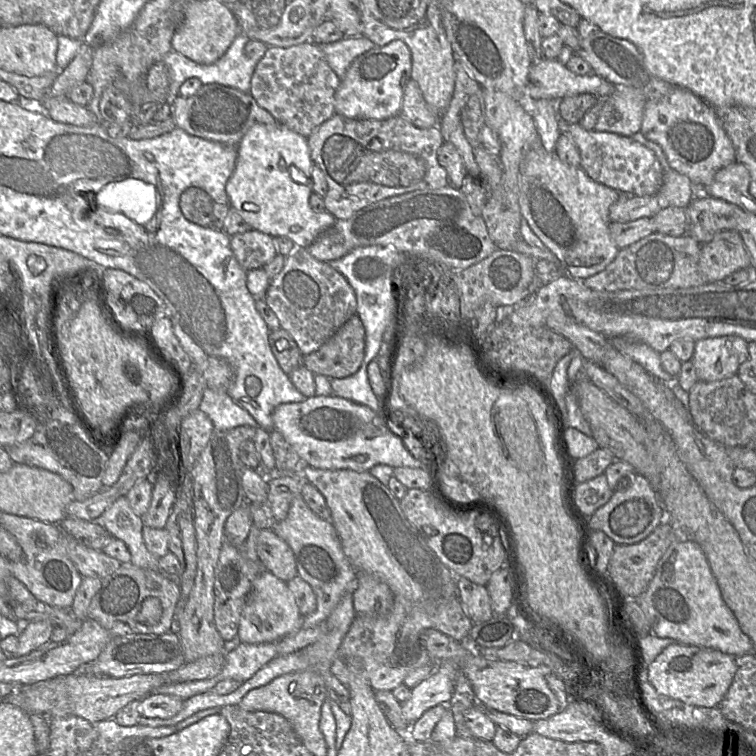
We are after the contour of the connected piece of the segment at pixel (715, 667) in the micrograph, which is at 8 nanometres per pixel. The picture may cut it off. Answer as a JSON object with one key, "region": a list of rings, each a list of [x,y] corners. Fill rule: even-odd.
{"region":[[[674,643],[648,666],[648,681],[662,695],[688,705],[712,708],[725,697],[736,671],[737,665],[732,655],[716,649]]]}

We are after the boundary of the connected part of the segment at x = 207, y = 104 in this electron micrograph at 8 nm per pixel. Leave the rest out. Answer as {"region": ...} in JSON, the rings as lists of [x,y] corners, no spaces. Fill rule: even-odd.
{"region":[[[207,84],[190,97],[180,95],[171,100],[171,117],[176,127],[190,135],[221,144],[235,146],[255,124],[275,125],[278,121],[267,110],[262,108],[250,93],[223,86]]]}

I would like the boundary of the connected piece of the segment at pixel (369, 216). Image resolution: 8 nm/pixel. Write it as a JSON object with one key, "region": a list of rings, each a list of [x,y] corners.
{"region":[[[447,185],[442,188],[437,189],[424,189],[424,190],[416,190],[412,192],[408,192],[405,194],[392,196],[389,198],[385,198],[383,200],[377,201],[375,203],[372,203],[363,209],[356,212],[352,217],[346,220],[336,220],[335,224],[325,230],[308,248],[308,252],[317,260],[322,262],[330,262],[333,260],[337,260],[342,258],[343,256],[347,255],[349,252],[354,250],[355,248],[362,247],[362,246],[370,246],[370,245],[393,245],[397,250],[404,252],[407,255],[415,255],[422,258],[428,259],[430,262],[435,264],[436,266],[445,269],[446,271],[456,271],[461,269],[466,269],[483,259],[490,256],[496,249],[496,245],[494,241],[492,240],[488,228],[486,226],[486,223],[481,215],[476,215],[467,199],[466,196],[463,194],[463,192],[452,185]]]}

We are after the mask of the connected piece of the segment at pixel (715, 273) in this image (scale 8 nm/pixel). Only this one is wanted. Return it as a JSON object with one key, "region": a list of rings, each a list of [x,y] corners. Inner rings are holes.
{"region":[[[724,230],[710,242],[702,244],[699,265],[708,283],[718,282],[737,270],[751,268],[751,256],[737,231]]]}

